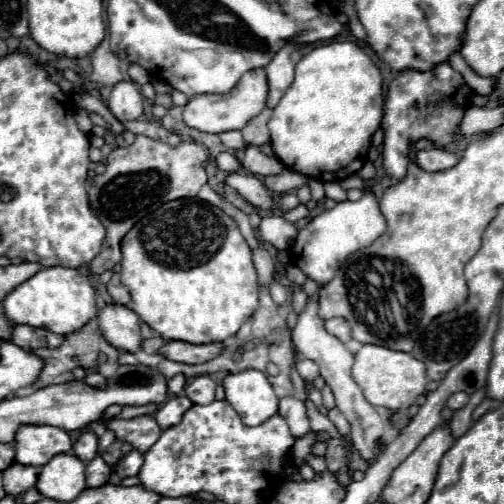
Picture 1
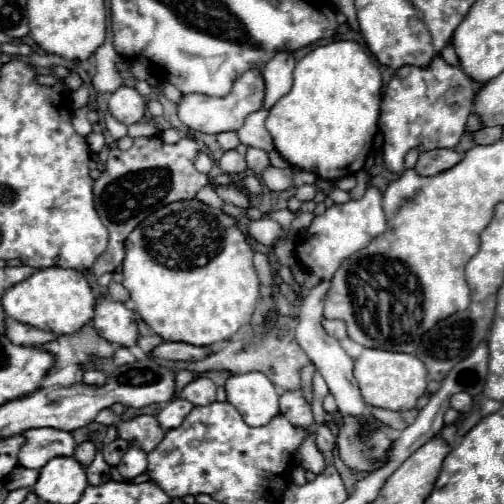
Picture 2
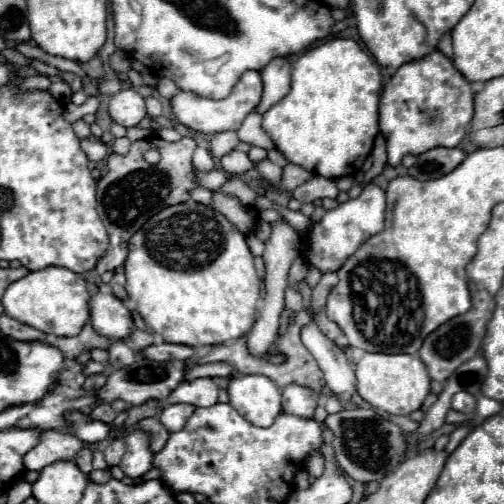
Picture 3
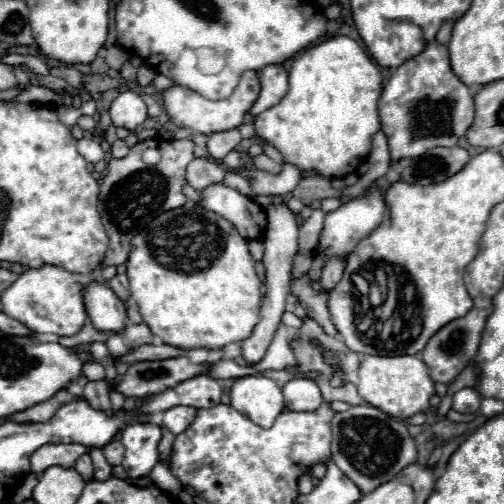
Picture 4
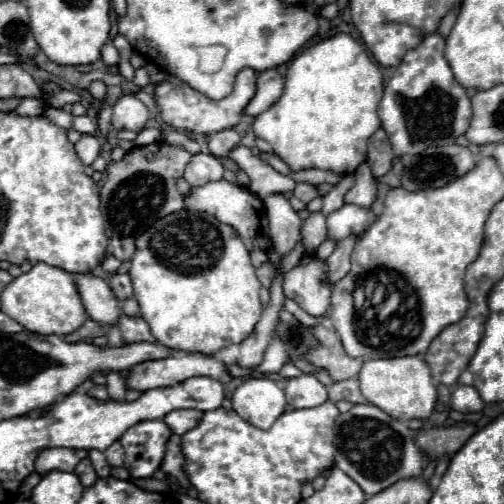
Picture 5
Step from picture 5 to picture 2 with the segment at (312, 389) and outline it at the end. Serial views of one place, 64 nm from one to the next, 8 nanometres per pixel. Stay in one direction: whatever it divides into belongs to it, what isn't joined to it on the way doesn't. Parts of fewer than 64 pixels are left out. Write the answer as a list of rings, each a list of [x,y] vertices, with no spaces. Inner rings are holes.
[[[284,392],[280,396],[280,414],[298,428],[310,428],[314,424],[312,408],[300,392]]]

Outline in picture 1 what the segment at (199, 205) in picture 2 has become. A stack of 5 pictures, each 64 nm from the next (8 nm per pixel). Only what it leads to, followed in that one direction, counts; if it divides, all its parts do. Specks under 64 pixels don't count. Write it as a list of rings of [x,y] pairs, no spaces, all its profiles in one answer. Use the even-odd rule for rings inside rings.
[[[180,198],[162,204],[136,222],[120,246],[120,276],[131,294],[127,307],[166,340],[222,342],[236,334],[258,306],[252,250],[236,222],[208,202]]]

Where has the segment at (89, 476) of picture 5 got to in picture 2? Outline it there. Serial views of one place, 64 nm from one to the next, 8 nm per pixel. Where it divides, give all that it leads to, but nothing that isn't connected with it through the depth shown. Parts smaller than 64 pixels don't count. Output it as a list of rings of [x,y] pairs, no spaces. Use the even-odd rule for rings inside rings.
[[[84,440],[82,444],[76,446],[76,452],[74,452],[74,458],[84,466],[88,468],[90,462],[94,460],[94,454],[96,454],[96,444],[92,440]]]

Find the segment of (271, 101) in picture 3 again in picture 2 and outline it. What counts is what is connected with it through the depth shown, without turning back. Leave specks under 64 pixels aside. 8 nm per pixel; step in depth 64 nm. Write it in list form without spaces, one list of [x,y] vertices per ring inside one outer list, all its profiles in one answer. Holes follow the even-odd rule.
[[[278,52],[262,70],[266,80],[266,98],[264,108],[270,110],[290,88],[292,88],[292,70],[296,66],[294,52]]]

